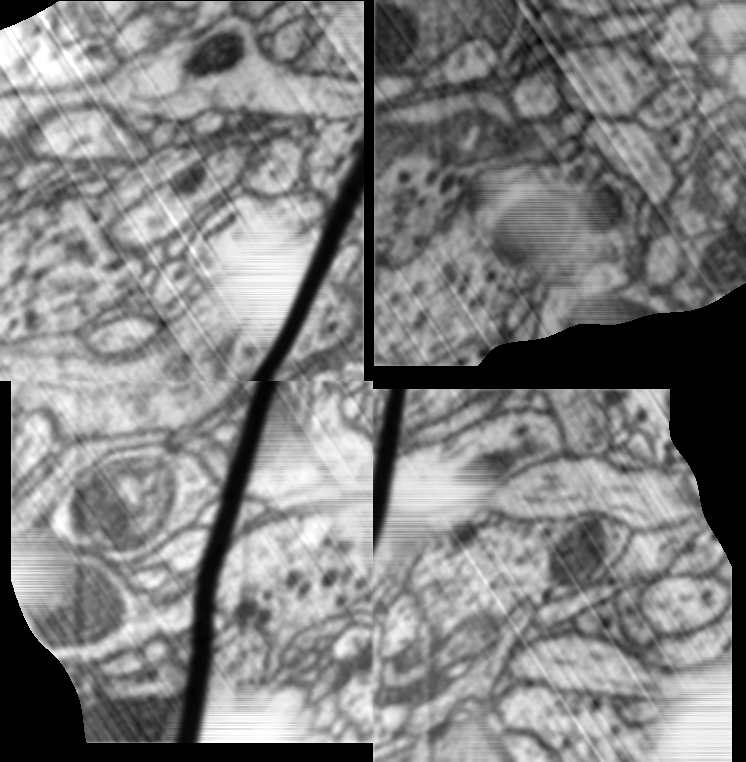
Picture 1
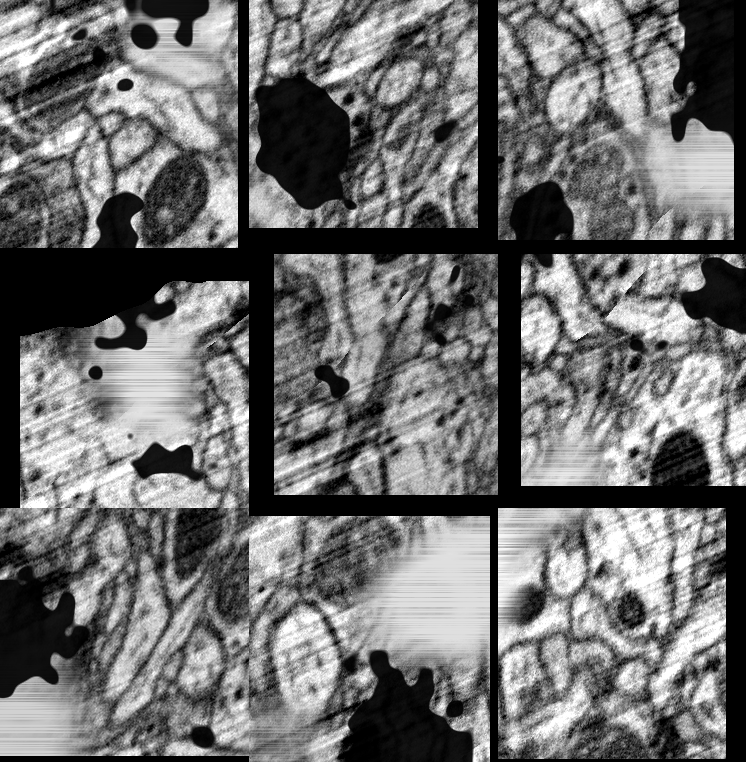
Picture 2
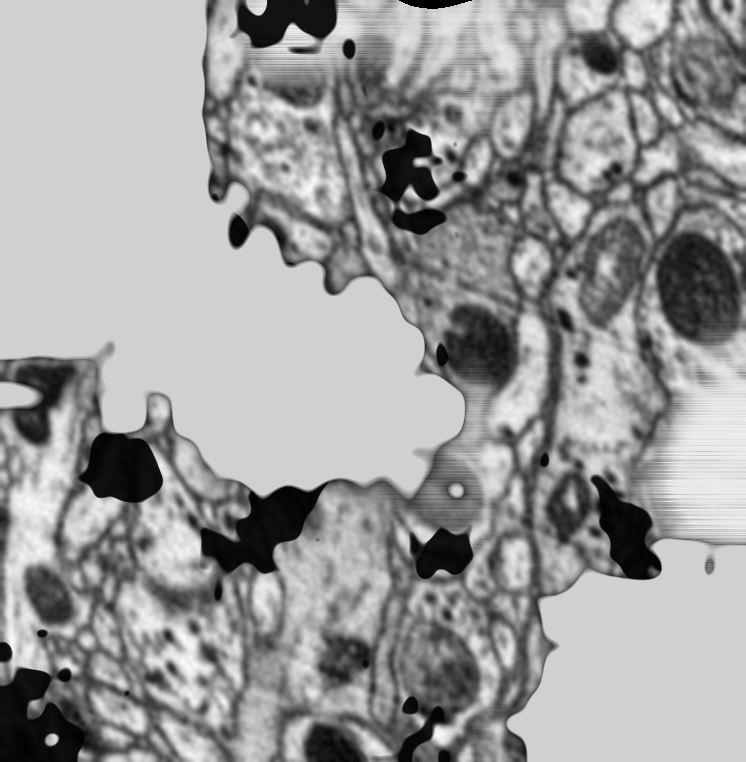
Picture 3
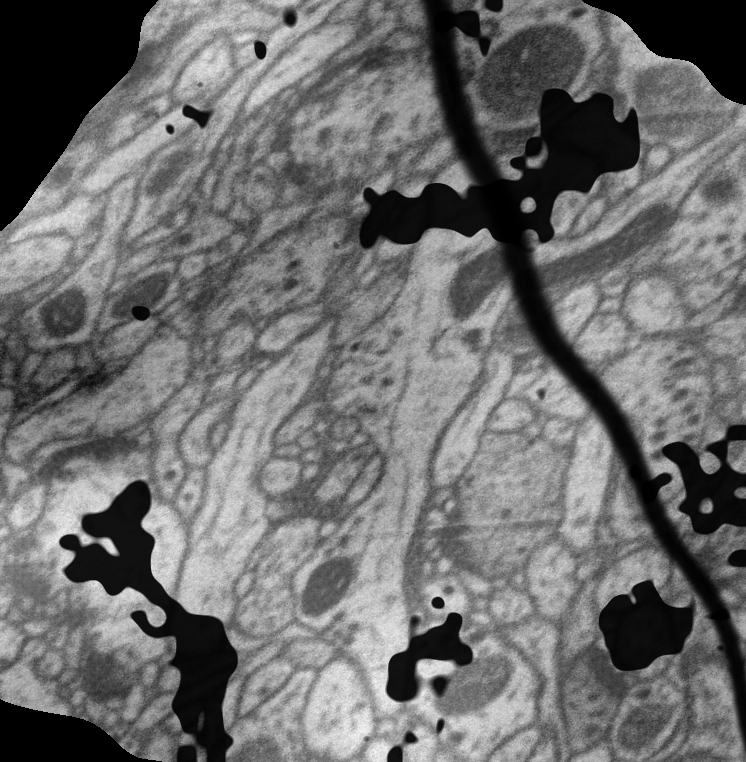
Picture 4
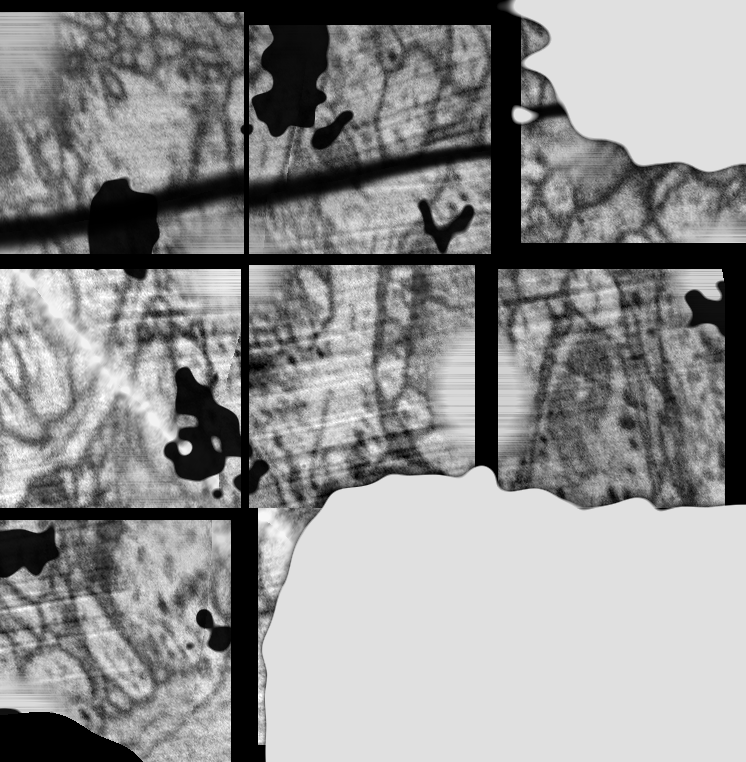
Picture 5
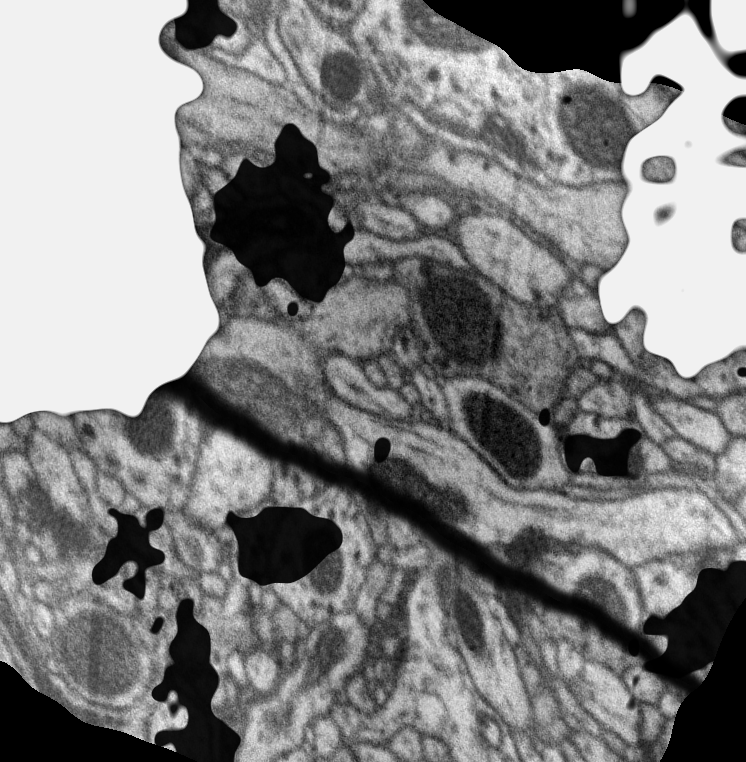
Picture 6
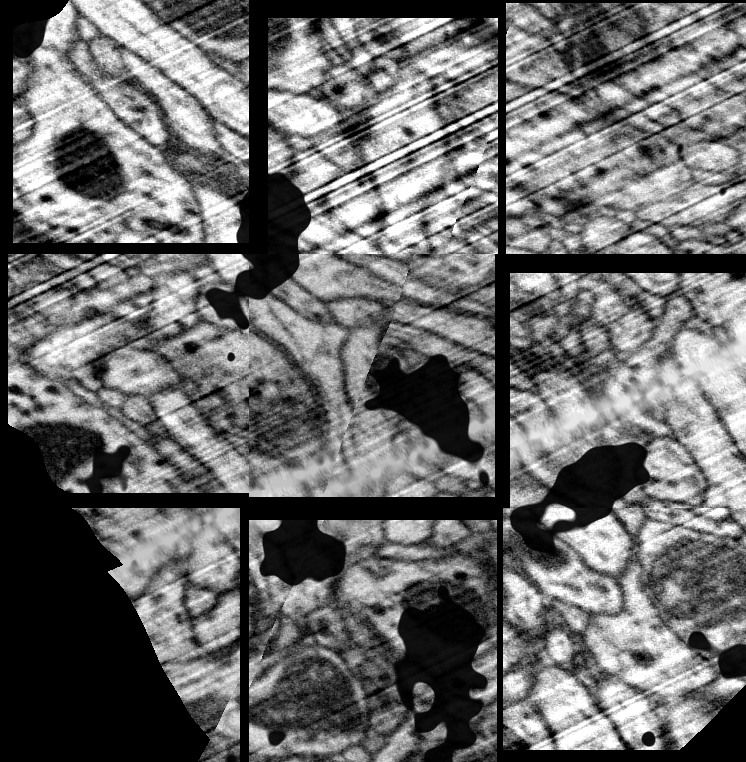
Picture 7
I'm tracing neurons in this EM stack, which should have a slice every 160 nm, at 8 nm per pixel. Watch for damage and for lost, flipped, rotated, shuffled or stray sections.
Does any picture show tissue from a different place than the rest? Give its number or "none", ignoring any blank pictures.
none

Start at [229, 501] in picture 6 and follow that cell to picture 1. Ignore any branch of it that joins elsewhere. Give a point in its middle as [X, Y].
[246, 228]

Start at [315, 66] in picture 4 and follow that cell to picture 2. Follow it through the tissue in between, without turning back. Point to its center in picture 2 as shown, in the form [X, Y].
[150, 616]

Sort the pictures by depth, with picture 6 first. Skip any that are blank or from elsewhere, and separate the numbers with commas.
6, 3, 1, 5, 4, 2, 7

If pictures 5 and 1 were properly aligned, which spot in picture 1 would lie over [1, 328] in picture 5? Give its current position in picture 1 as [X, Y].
[213, 28]

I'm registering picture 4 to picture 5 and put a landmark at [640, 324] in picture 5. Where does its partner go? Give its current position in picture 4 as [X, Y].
[672, 584]

